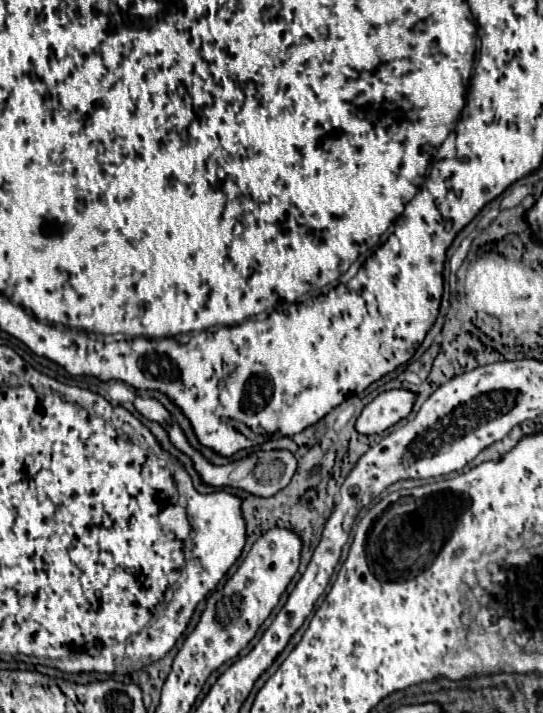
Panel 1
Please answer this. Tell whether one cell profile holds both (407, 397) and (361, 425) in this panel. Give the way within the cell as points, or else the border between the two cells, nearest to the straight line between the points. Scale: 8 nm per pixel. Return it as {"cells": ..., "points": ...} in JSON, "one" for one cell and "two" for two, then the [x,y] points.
{"cells":"one","points":[[387,407],[384,420]]}

